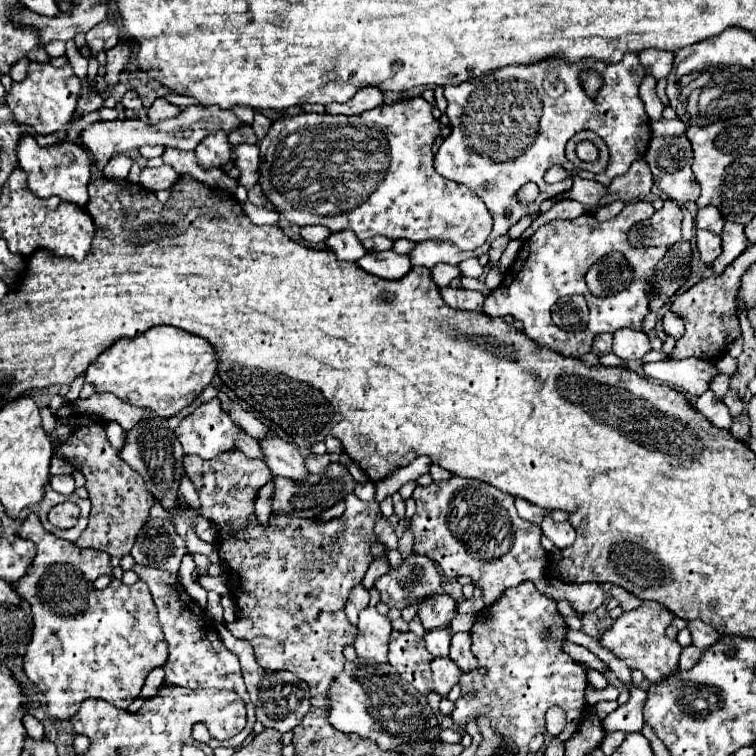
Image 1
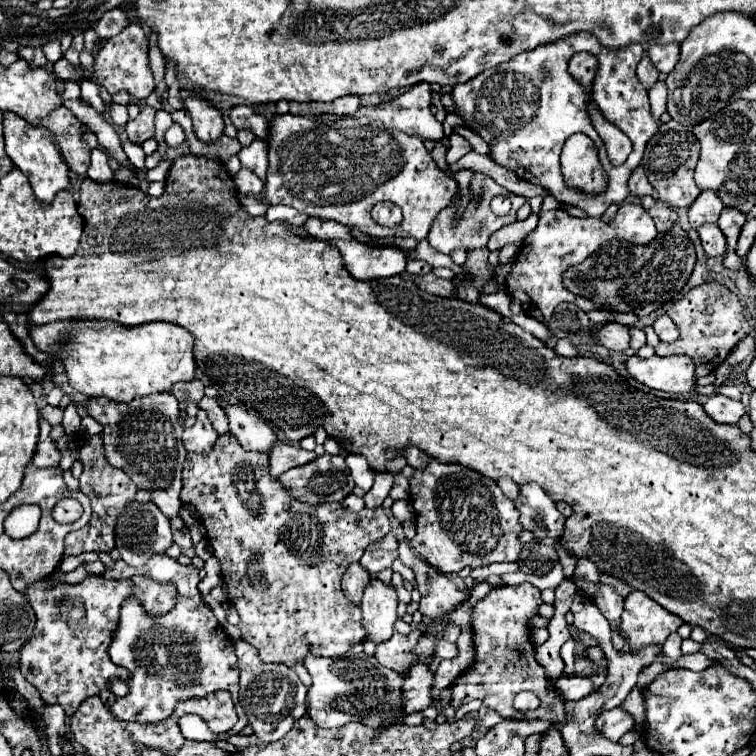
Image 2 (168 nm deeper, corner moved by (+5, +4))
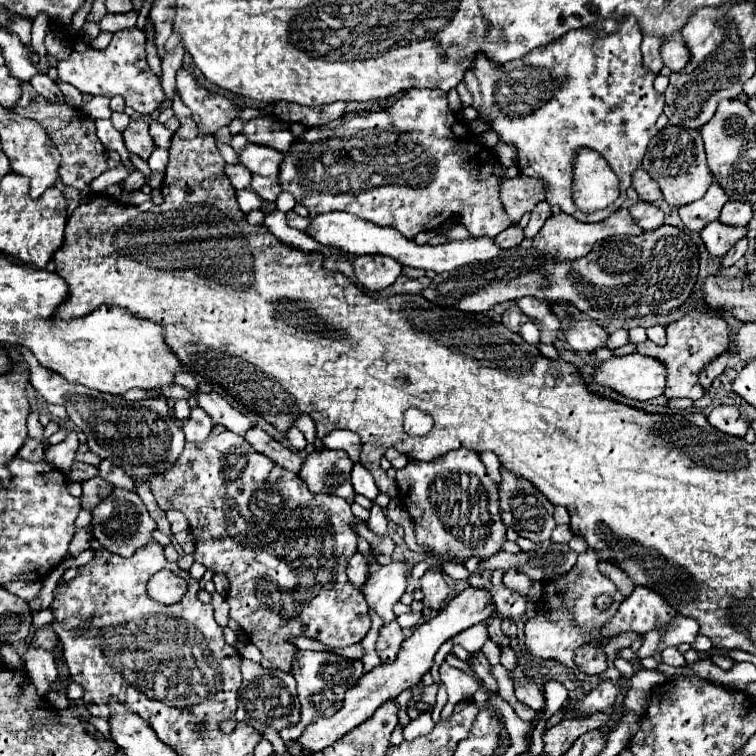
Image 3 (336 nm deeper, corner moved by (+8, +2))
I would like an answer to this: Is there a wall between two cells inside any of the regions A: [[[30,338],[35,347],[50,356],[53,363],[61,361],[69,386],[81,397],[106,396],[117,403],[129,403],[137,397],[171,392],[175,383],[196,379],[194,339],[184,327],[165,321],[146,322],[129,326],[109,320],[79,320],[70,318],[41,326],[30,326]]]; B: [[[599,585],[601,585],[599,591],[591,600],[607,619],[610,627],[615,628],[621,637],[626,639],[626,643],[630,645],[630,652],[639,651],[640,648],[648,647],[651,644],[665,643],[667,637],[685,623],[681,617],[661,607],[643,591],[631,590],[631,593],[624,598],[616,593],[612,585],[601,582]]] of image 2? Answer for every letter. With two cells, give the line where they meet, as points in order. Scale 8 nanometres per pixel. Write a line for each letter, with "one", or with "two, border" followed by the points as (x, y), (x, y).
A: one
B: two, border (624, 598), (619, 626), (625, 633), (626, 638)

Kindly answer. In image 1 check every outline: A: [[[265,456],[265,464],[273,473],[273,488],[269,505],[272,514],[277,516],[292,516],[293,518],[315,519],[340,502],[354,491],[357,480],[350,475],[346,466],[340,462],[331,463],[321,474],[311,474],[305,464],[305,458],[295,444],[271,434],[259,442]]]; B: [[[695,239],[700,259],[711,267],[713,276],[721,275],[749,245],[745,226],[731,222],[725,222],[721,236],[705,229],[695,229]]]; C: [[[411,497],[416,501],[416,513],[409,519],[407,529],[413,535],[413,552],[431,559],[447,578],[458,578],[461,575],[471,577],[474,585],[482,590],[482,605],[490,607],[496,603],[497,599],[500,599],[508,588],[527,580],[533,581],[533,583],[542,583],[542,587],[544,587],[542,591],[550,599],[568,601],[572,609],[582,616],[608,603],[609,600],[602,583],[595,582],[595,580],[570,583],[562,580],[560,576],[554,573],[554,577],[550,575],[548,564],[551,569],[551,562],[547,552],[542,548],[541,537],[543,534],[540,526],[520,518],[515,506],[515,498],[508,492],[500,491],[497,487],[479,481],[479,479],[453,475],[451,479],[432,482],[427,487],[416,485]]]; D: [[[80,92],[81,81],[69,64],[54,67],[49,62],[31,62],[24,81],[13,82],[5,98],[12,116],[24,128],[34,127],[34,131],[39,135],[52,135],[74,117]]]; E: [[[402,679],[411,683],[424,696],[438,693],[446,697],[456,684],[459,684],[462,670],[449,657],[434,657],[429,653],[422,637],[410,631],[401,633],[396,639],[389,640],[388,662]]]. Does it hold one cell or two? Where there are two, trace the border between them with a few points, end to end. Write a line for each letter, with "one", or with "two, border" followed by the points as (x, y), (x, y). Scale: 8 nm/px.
A: two, border (310, 475), (302, 481), (280, 475), (273, 476)
B: two, border (721, 236), (721, 251), (710, 265)
C: one
D: one
E: two, border (435, 658), (430, 663), (433, 691)

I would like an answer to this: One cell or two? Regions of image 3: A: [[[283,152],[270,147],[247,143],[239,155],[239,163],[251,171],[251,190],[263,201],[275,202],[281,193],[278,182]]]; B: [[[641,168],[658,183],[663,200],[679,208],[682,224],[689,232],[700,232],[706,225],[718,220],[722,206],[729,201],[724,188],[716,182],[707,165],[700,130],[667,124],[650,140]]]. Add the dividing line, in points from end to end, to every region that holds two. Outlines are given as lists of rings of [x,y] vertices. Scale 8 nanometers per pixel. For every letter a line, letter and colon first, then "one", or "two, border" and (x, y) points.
A: one
B: two, border (715, 180), (699, 198), (683, 204), (679, 208)

